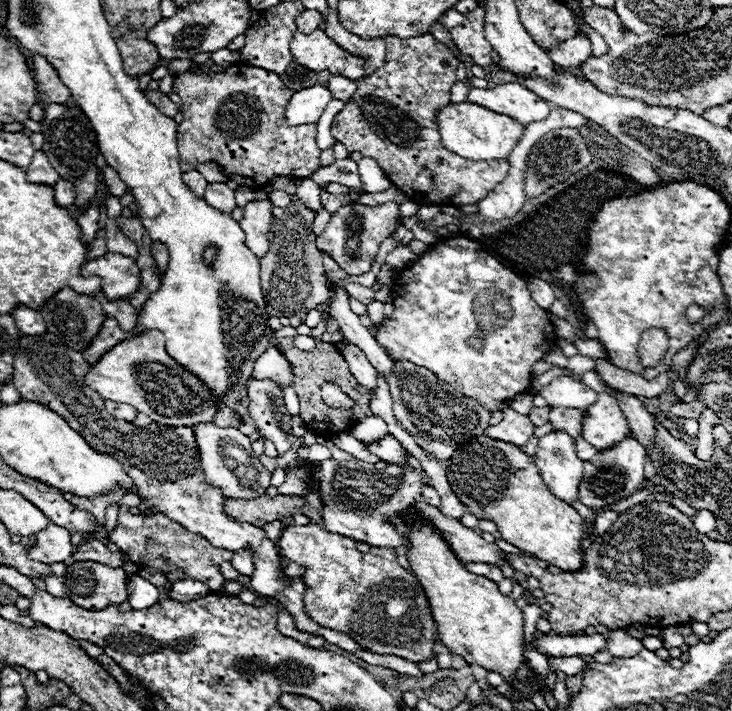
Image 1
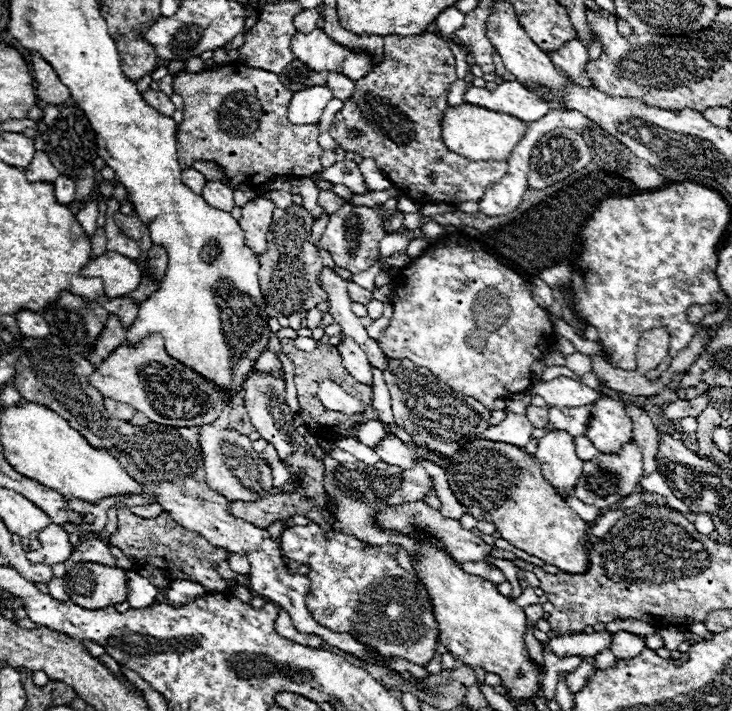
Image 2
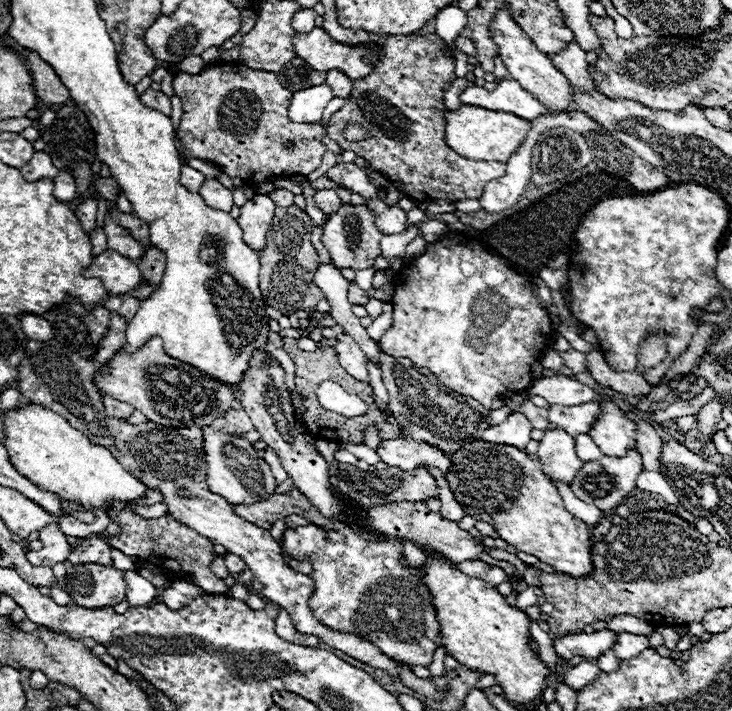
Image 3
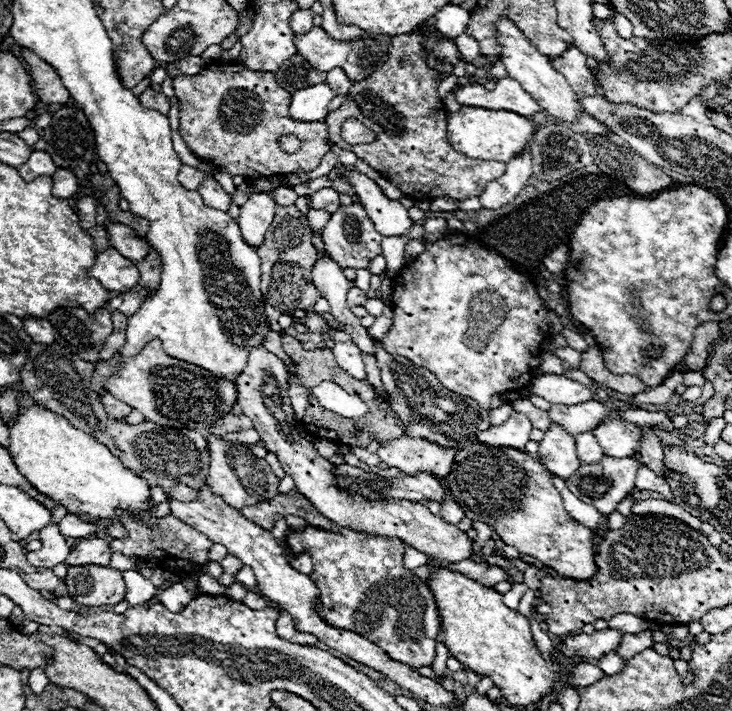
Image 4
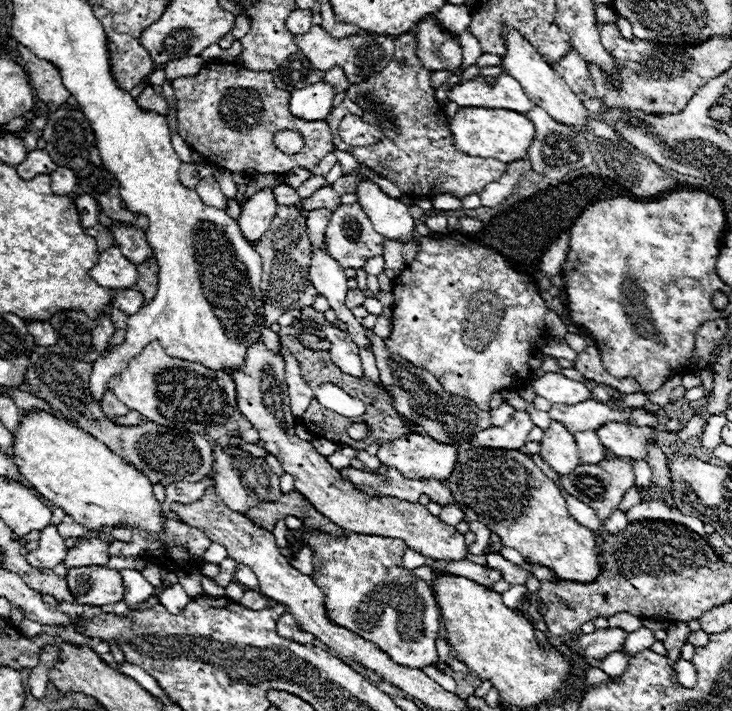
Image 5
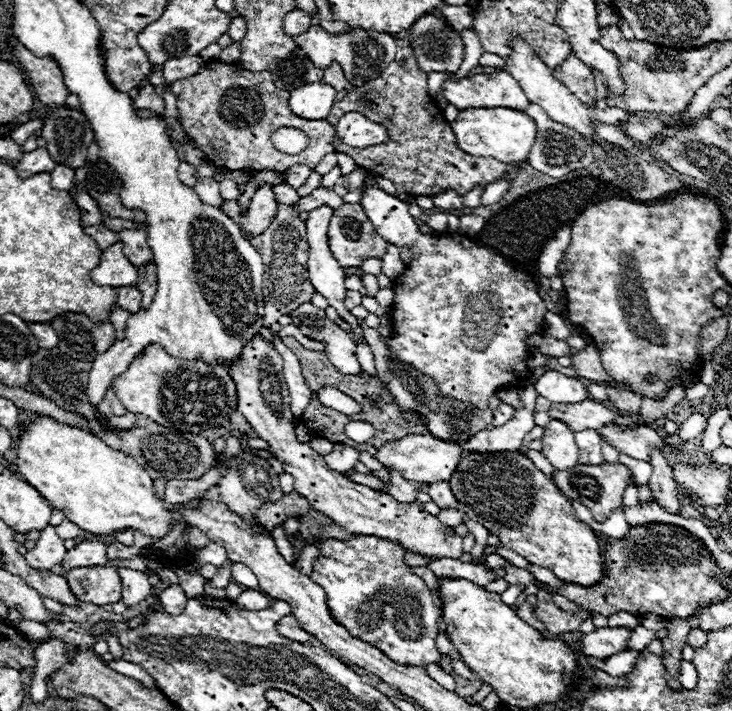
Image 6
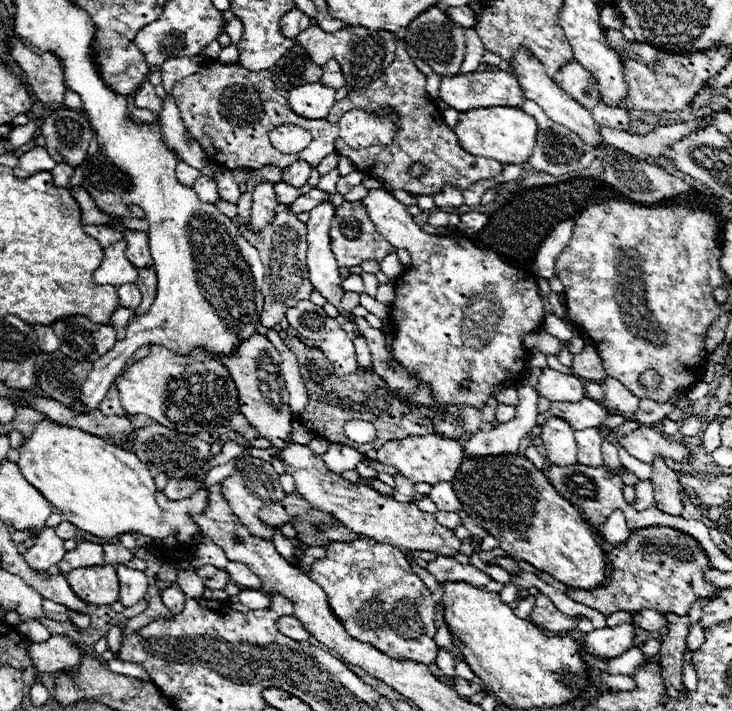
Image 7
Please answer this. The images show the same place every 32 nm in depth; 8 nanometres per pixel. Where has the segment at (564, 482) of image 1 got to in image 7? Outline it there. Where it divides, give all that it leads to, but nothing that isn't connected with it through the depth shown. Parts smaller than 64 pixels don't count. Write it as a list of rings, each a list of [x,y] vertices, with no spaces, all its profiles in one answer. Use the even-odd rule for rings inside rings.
[[[550,416],[548,422],[542,426],[542,444],[548,452],[548,460],[556,466],[570,466],[576,464],[576,440],[574,430],[562,418]]]

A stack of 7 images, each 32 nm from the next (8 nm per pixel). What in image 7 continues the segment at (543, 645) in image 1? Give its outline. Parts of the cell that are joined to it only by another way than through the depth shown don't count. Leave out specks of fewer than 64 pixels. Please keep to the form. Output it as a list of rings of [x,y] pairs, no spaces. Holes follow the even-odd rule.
[[[620,624],[616,628],[596,628],[582,638],[582,648],[586,654],[600,658],[614,658],[632,648],[634,626]]]

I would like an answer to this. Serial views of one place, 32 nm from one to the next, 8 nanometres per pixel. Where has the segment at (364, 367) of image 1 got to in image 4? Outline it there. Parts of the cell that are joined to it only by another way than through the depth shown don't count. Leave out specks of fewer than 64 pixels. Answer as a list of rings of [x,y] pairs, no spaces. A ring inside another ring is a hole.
[[[334,332],[334,358],[340,368],[344,368],[350,376],[358,380],[366,380],[366,370],[364,370],[364,360],[362,360],[362,350],[352,342],[352,338],[346,332]]]

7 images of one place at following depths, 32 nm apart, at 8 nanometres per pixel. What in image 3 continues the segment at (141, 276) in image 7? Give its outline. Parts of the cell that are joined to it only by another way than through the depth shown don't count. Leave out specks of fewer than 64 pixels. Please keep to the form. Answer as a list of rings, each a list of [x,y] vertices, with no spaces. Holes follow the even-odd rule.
[[[150,246],[150,250],[146,250],[146,256],[138,262],[138,268],[142,270],[142,280],[158,286],[166,268],[164,252],[156,246]]]

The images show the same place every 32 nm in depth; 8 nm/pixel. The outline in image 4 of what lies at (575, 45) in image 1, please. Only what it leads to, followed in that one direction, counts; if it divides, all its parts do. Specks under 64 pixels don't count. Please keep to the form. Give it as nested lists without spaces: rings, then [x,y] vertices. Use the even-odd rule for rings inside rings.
[[[570,44],[562,56],[554,58],[552,64],[570,82],[576,94],[596,94],[594,76],[586,66],[586,56],[574,44]]]

